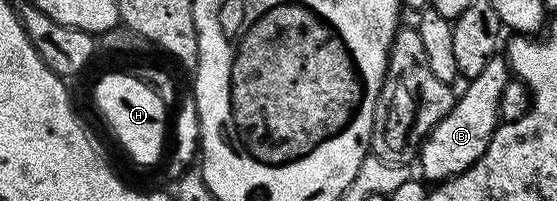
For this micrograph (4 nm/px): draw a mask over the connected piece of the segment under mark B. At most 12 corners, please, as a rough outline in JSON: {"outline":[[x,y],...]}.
{"outline":[[497,54],[467,81],[418,149],[419,175],[443,182],[490,146],[510,79]]}

